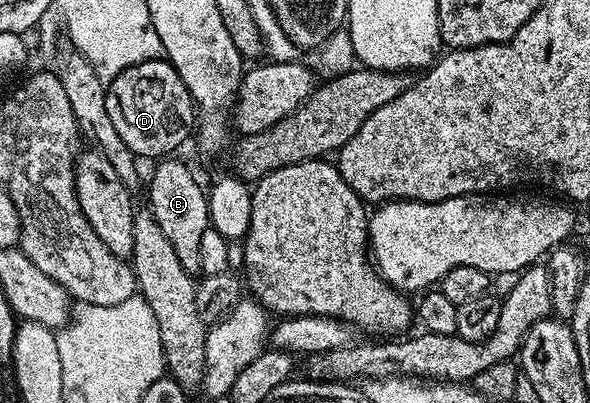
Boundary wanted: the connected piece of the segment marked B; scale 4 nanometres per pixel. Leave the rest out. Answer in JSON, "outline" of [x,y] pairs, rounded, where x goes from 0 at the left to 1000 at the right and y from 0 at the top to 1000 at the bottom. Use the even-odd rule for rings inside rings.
{"outline":[[[281,387],[264,404],[259,434],[253,442],[253,511],[263,556],[283,586],[290,615],[297,615],[297,635],[303,635],[303,655],[319,680],[332,682],[341,667],[337,625],[344,576],[358,568],[354,558],[354,496],[349,464],[334,454],[331,434],[320,424],[314,402],[305,402],[300,387]]]}

